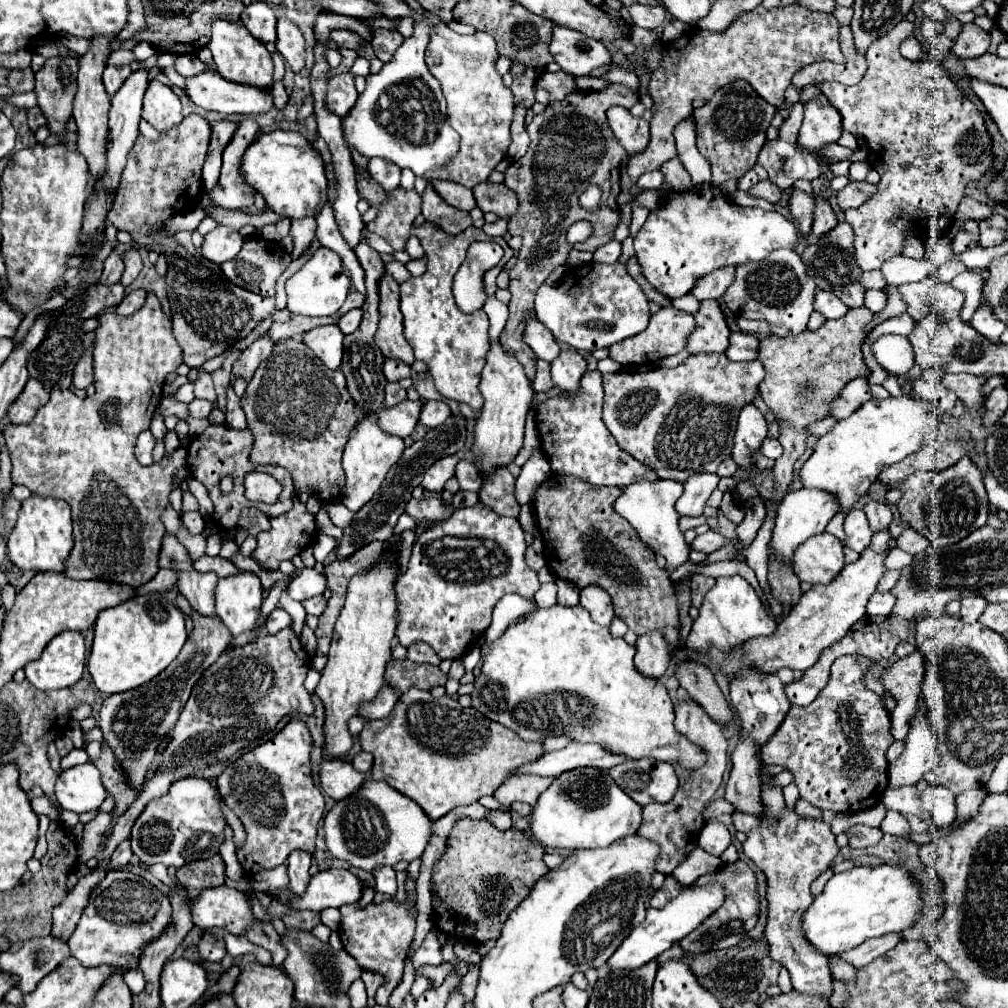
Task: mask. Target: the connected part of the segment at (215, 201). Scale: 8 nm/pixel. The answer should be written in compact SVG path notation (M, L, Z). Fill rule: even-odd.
M244 119L232 137L230 145L224 149L224 165L216 187L206 193L214 207L222 209L244 209L252 205L252 189L244 183L240 175L240 159L246 147L256 139L260 125L252 119Z

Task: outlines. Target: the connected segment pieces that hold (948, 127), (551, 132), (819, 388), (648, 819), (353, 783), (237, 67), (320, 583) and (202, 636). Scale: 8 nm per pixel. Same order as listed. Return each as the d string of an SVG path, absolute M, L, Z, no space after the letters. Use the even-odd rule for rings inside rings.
M902 20L902 23L892 27L892 31L876 39L866 51L868 71L860 83L848 87L836 81L824 81L816 85L842 113L844 129L866 139L870 163L880 173L876 195L862 207L845 211L845 221L854 229L854 255L862 271L878 269L892 255L900 255L906 241L904 231L916 229L916 233L922 233L924 225L950 227L966 183L986 177L986 173L990 173L994 167L992 139L980 109L966 95L962 95L962 91L939 62L908 61L900 55L900 43L913 36L913 30L913 22Z
M614 83L606 91L570 93L564 101L548 105L542 115L536 115L532 119L532 123L526 127L532 139L528 153L522 159L512 161L504 173L504 185L518 195L520 203L516 215L508 221L508 231L522 237L522 247L518 253L518 261L510 271L510 317L500 335L500 343L504 343L504 351L516 355L528 379L534 379L536 375L536 357L532 349L528 349L522 341L522 335L524 319L528 319L530 311L534 311L532 303L536 297L536 289L544 283L554 267L566 263L570 249L594 253L598 247L614 239L614 229L620 223L620 213L616 205L616 195L620 193L620 161L626 153L612 135L606 111L612 105L622 105L630 109L638 101L640 97L636 93L618 83ZM590 185L598 185L602 189L602 199L598 211L594 213L582 209L580 205L580 195ZM576 221L588 221L590 225L594 225L594 233L588 237L588 241L570 245L566 241L566 231Z
M866 307L848 309L848 313L836 321L826 321L816 331L802 331L794 337L768 335L758 345L758 361L766 369L760 387L760 397L770 407L774 417L780 421L780 445L784 453L776 459L778 469L774 475L772 501L778 505L790 491L794 463L806 449L806 425L820 421L830 415L830 401L844 389L846 383L858 377L870 377L870 369L862 357L862 337L866 323L872 321L872 313Z
M682 701L676 707L676 731L680 735L684 735L686 739L690 739L694 745L698 745L706 753L706 763L704 763L704 767L690 771L686 783L678 787L676 795L668 803L654 803L654 805L644 807L644 821L642 821L638 835L648 841L658 843L660 855L656 859L656 871L660 871L664 875L670 875L674 871L674 867L680 865L692 853L692 849L696 849L700 829L704 827L702 811L704 811L706 803L712 799L712 795L716 793L716 789L720 787L722 773L724 773L726 761L728 761L726 737L722 733L722 727L716 725L712 721L712 717L698 703Z
M324 759L318 767L318 777L320 787L336 801L358 791L366 779L346 759Z
M218 19L212 23L212 39L208 49L212 51L216 69L220 75L224 75L224 79L234 83L248 83L252 87L268 87L272 83L272 55L258 39L248 35L248 29L240 21L228 23L226 19Z
M302 569L300 575L290 583L290 595L296 601L304 601L326 591L326 577L316 569Z
M192 609L181 610L192 618L194 629L192 629L192 637L188 637L172 667L168 667L168 671L162 671L156 679L152 679L152 683L146 683L144 687L136 687L136 691L110 695L108 699L104 699L102 709L98 713L98 725L104 733L104 739L110 743L112 751L116 753L118 761L126 771L128 781L136 789L142 787L150 763L158 753L158 745L168 735L168 731L176 725L178 715L184 709L184 703L188 701L194 683L234 639L234 635L224 627L224 623L220 623L216 615L206 617Z

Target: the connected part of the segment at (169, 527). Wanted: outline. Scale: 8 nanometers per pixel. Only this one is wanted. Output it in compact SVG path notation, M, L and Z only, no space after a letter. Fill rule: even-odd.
M168 505L168 507L162 511L162 517L160 517L160 519L162 519L166 531L170 531L170 533L176 533L176 531L178 531L180 517L178 517L178 513L172 509L172 505Z

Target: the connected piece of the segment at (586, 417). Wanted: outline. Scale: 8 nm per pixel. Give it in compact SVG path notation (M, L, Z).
M598 371L584 373L580 391L576 395L552 395L536 409L536 429L540 435L540 449L548 457L554 473L568 473L584 479L592 487L630 485L640 481L660 479L650 467L638 463L626 451L620 451L616 439L602 423L602 375Z

